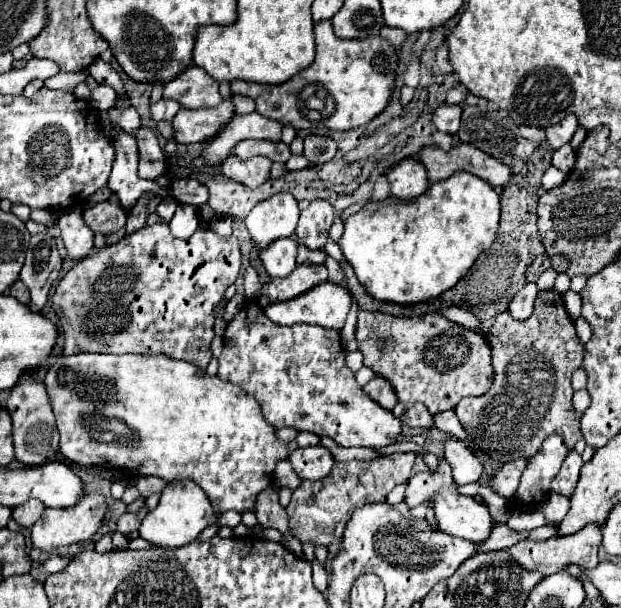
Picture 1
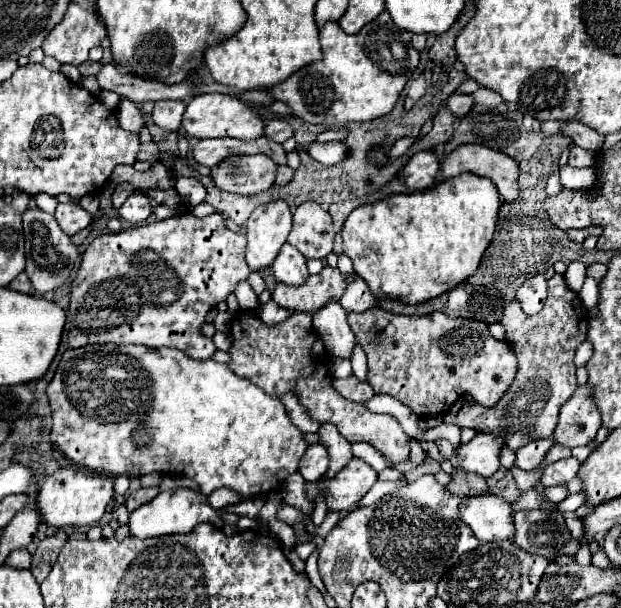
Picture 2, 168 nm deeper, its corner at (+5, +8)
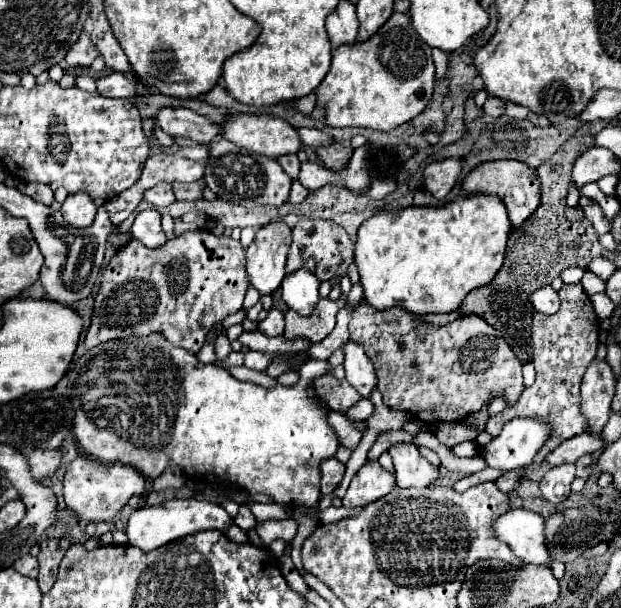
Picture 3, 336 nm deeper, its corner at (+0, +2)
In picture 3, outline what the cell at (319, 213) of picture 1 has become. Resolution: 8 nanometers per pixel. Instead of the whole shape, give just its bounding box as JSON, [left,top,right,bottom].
[286,217,354,281]

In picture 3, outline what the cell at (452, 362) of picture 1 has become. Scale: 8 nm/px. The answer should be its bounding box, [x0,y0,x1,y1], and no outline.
[350,305,524,425]

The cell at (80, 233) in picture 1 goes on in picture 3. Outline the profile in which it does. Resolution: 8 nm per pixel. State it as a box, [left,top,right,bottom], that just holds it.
[62,193,96,229]

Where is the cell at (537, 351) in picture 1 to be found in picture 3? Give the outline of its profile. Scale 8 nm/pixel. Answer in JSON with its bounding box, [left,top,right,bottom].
[486,283,598,469]

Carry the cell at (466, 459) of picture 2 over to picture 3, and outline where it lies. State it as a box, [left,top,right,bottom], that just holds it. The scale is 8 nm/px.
[480,419,550,473]

